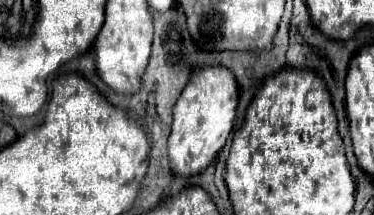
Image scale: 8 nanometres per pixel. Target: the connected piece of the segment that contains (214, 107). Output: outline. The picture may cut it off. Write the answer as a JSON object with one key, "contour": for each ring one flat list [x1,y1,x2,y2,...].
{"contour":[[217,65,193,71,191,81,173,107,173,127,169,135,169,161,173,173,183,177,197,175,217,157,233,129,237,103,239,85,227,67]]}

